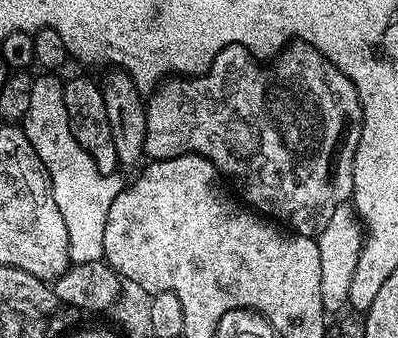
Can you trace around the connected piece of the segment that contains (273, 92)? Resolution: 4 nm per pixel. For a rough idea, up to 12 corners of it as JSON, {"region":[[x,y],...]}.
{"region":[[234,44],[146,101],[148,161],[203,156],[317,237],[363,108],[312,44]]}

